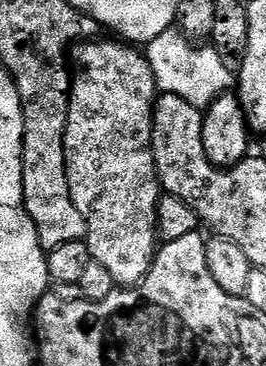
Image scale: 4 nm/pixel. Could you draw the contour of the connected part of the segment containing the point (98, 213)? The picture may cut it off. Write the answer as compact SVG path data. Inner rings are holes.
M123 40L112 41L116 42L81 41L71 51L76 61L76 74L74 70L70 78L64 163L74 208L78 208L82 220L86 220L86 241L93 262L102 264L110 272L117 287L135 288L148 275L158 249L156 205L162 187L152 155L152 107L156 105L158 91L147 57L141 51L139 54L135 45Z

